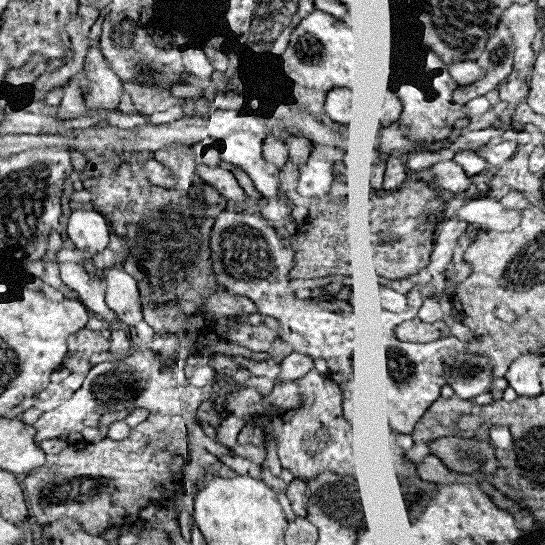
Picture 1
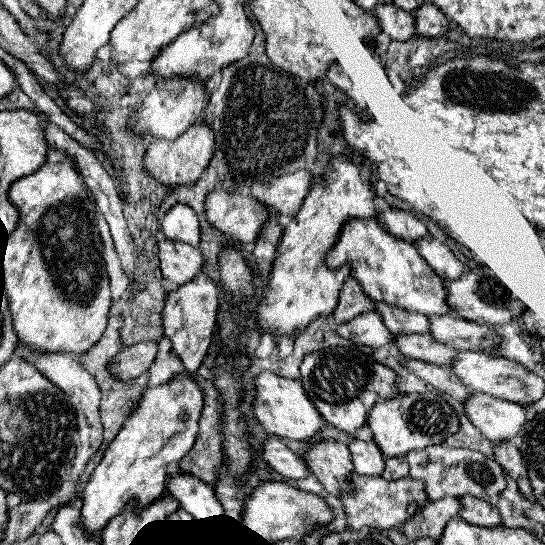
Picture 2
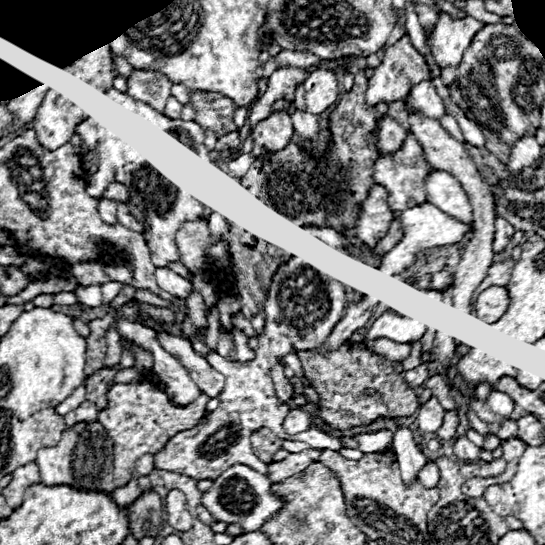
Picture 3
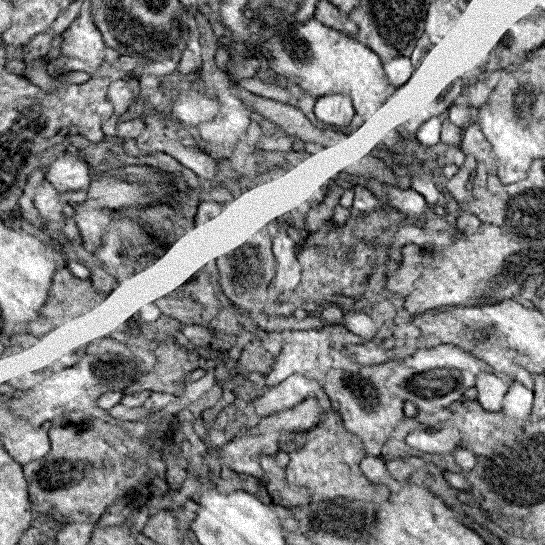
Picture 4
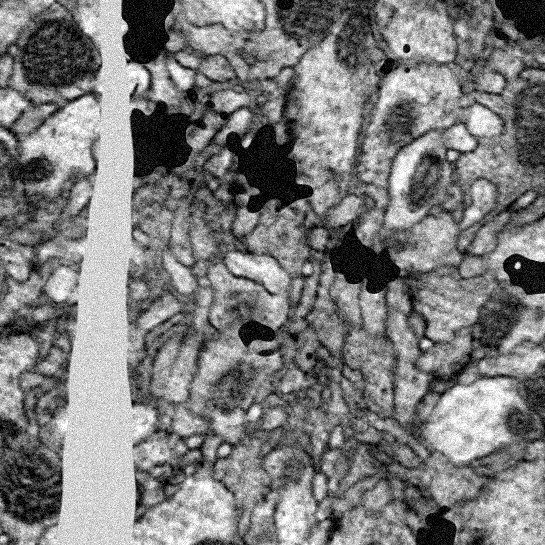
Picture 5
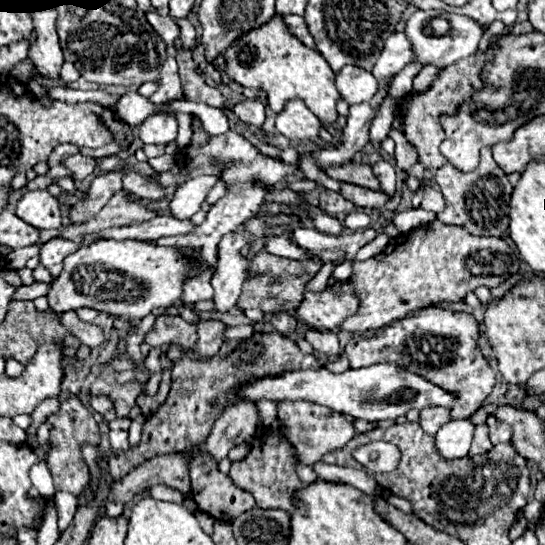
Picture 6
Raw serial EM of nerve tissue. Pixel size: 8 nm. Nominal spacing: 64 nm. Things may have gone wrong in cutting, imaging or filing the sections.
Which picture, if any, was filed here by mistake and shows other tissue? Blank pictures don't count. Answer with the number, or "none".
2

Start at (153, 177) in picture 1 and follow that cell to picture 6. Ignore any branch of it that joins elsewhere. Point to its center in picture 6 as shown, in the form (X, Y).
(81, 166)

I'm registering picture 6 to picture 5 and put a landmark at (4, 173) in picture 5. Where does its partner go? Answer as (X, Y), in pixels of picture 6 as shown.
(235, 30)

